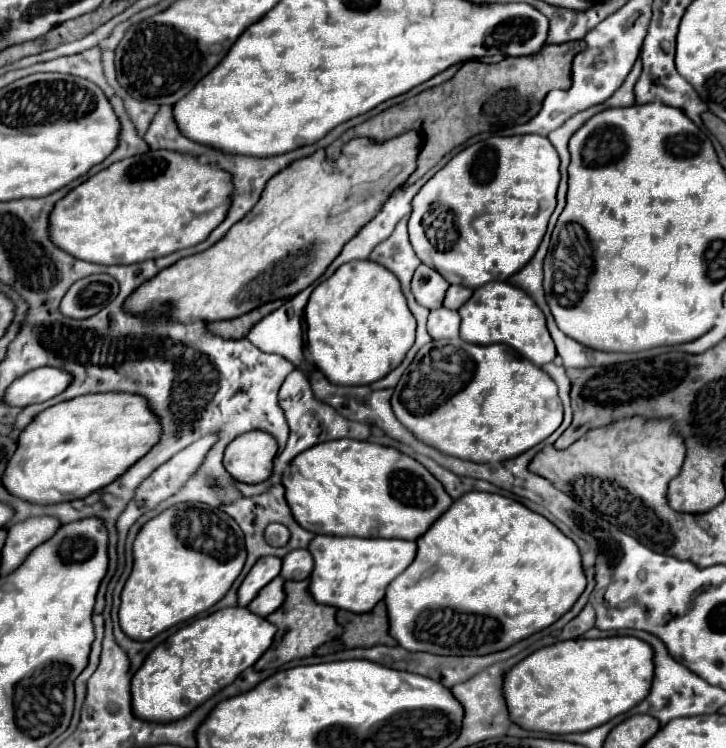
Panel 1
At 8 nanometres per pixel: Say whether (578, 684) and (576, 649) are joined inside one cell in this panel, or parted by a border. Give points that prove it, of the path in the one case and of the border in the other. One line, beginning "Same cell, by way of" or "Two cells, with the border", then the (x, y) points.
Same cell, by way of (580, 667)

